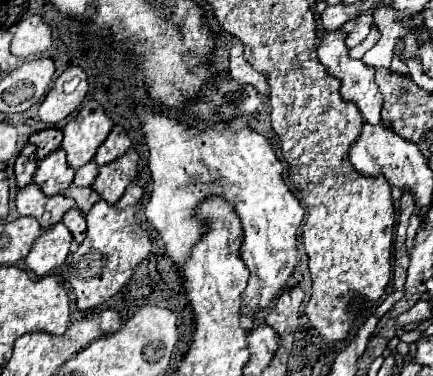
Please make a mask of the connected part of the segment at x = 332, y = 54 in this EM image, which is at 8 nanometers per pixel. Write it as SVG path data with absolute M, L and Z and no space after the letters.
M324 30L324 34L320 36L320 44L318 44L318 58L320 58L320 62L326 66L326 70L332 76L336 76L336 78L342 80L342 88L340 88L342 98L356 102L366 122L378 124L380 122L380 108L382 108L382 94L380 94L378 84L374 80L376 70L372 70L372 66L364 64L362 60L352 60L348 56L346 32L342 32L342 30L334 30L334 32Z

